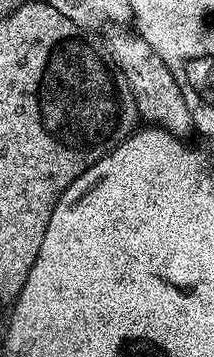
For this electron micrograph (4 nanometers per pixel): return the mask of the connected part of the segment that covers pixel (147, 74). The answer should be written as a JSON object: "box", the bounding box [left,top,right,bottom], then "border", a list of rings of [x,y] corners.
{"box":[106,27,195,138],"border":[[[126,27],[111,29],[114,30],[106,37],[106,45],[110,48],[108,57],[126,88],[134,96],[141,120],[177,137],[189,138],[189,133],[195,132],[192,111],[188,111],[188,103],[184,103],[184,95],[176,79],[172,79],[172,71],[168,71],[168,63],[164,63],[164,59],[160,59],[160,55],[156,55],[156,51],[152,51],[152,47],[137,32],[129,28],[126,30]]]}

